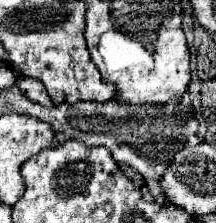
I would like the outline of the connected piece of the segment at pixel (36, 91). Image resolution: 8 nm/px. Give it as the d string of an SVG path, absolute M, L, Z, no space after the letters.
M21 76L21 78L17 80L17 86L19 86L19 90L21 90L29 100L39 102L41 106L47 106L47 108L53 106L53 102L51 102L51 98L49 98L45 86L43 86L39 80L33 80L33 78L25 78L25 76Z

